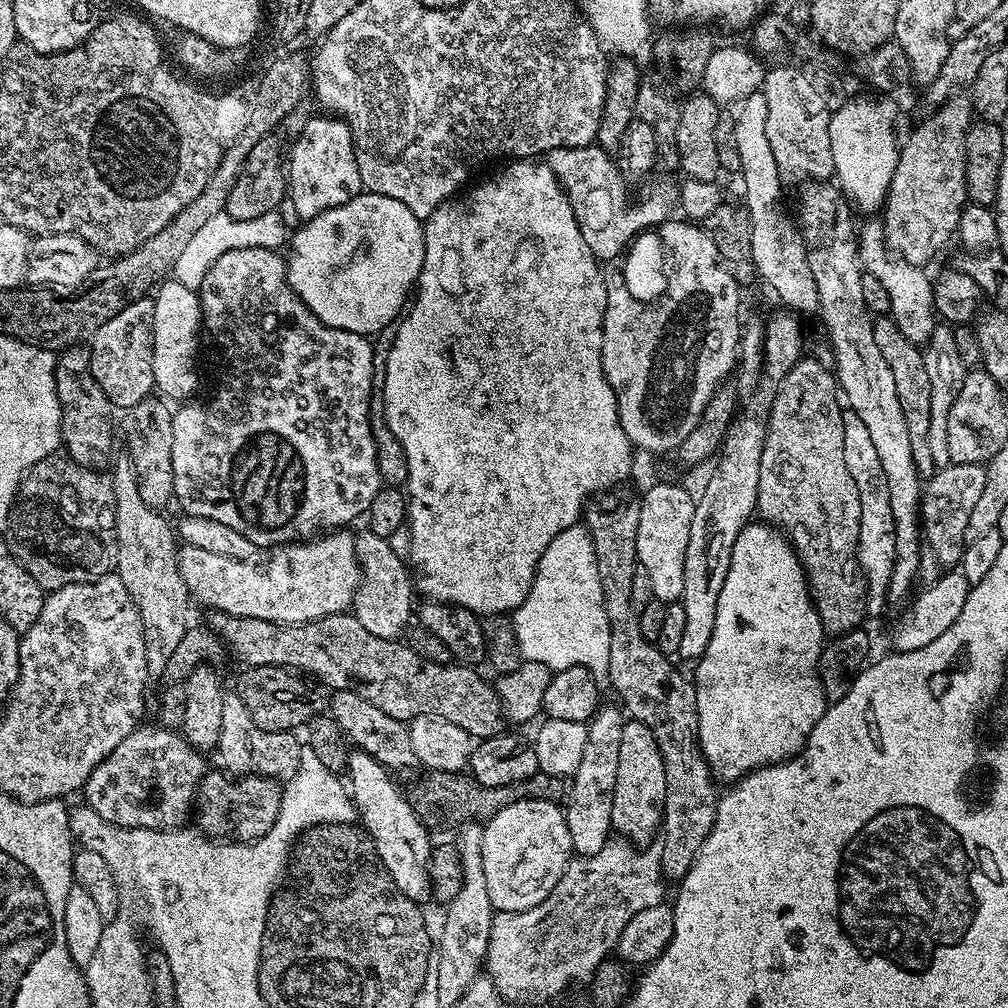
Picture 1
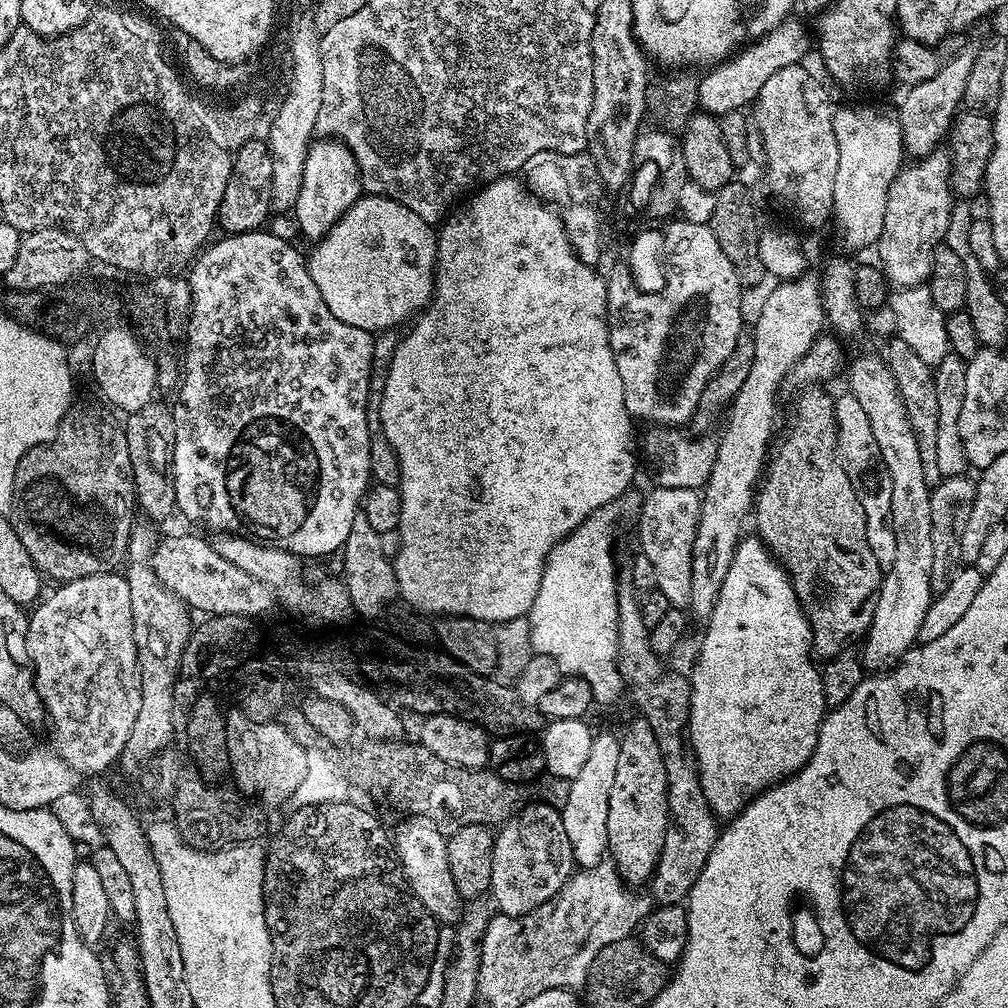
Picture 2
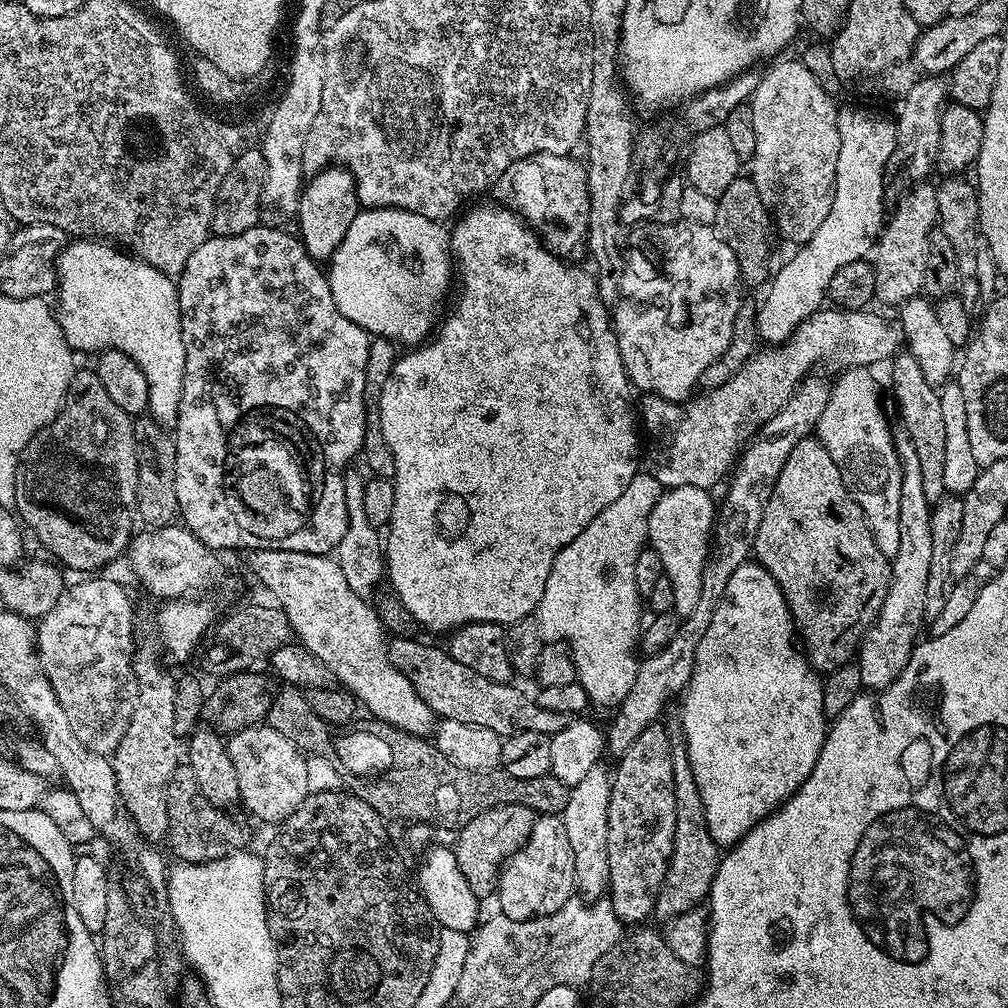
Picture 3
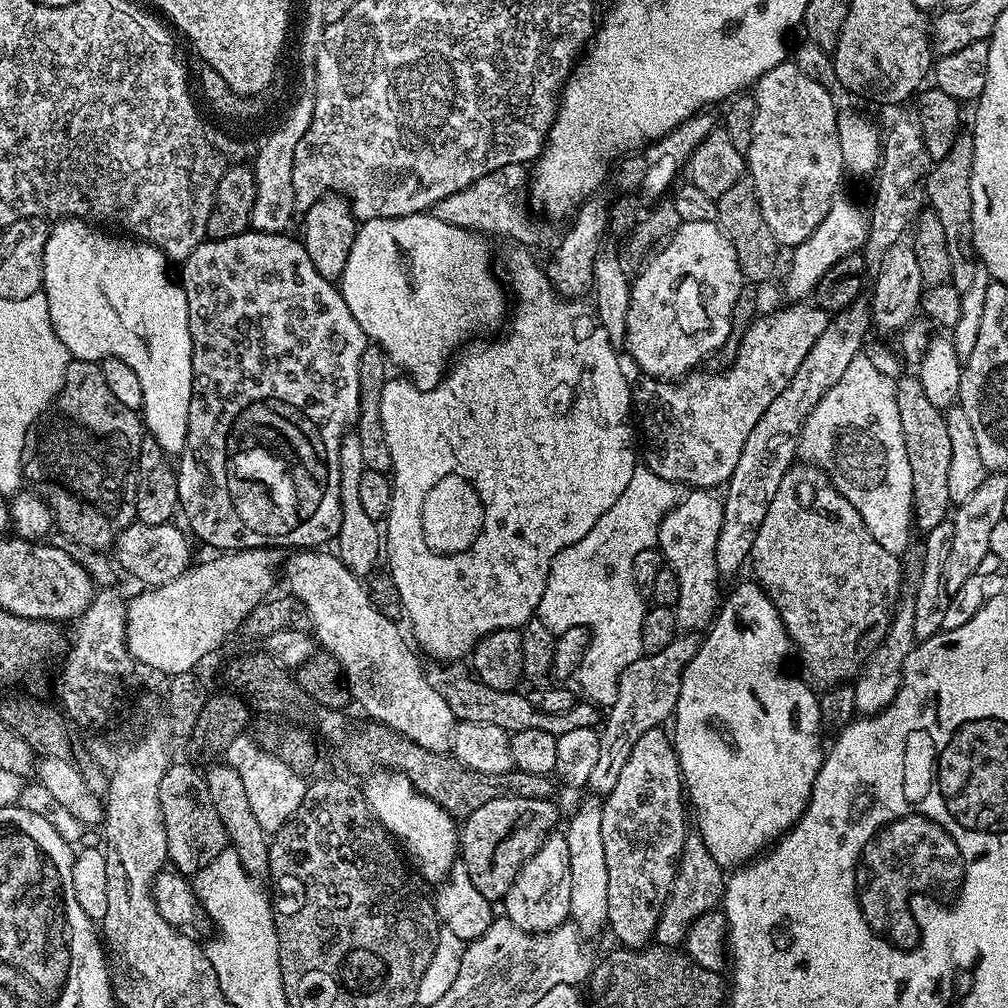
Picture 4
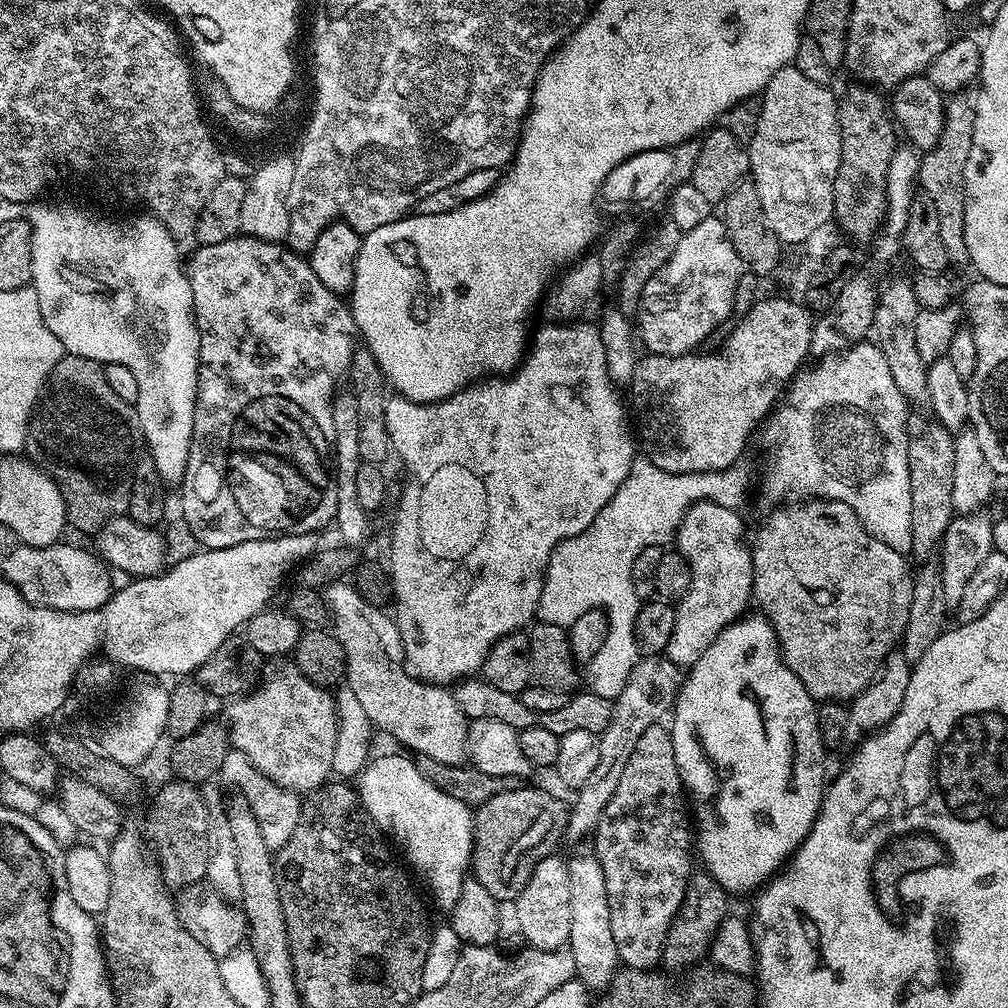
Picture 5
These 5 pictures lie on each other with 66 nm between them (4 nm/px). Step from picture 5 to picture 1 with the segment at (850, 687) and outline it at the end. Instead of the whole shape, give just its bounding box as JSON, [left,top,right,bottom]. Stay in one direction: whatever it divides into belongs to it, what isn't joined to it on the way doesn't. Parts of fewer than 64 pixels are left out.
[756,355,866,636]

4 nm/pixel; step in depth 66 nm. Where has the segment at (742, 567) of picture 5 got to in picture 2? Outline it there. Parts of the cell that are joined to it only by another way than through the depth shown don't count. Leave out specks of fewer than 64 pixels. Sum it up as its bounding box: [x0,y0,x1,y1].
[639,487,701,609]

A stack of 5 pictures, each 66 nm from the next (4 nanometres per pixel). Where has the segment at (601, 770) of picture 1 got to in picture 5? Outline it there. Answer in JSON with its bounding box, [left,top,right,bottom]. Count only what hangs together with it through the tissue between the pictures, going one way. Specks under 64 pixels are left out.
[566,852,618,990]

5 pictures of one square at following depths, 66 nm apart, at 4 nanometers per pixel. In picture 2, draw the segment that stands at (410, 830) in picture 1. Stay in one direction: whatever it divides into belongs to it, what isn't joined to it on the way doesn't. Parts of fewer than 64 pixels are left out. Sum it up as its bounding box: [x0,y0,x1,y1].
[394,822,462,921]

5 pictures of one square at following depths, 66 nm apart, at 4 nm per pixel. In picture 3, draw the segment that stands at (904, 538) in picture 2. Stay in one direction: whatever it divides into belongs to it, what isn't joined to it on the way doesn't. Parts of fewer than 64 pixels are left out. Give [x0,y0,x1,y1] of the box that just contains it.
[858,434,934,690]

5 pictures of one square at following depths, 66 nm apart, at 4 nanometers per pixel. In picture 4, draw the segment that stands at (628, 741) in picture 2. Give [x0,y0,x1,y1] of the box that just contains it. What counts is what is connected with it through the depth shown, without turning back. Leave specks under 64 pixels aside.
[602,727,690,948]

